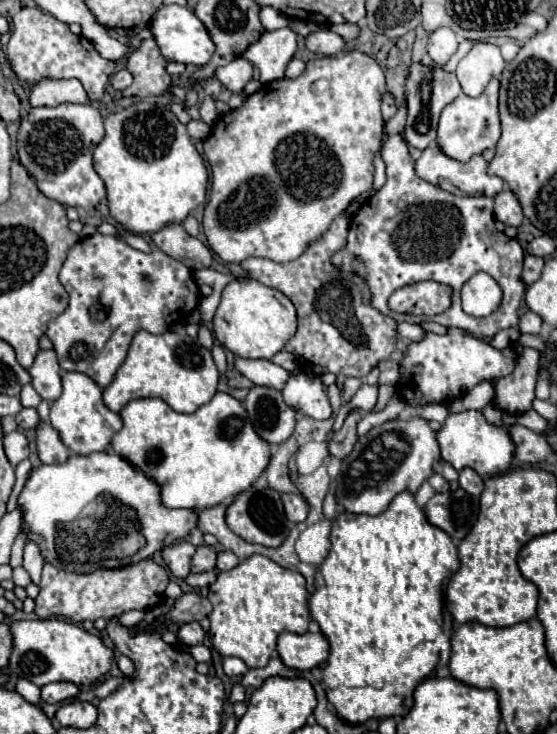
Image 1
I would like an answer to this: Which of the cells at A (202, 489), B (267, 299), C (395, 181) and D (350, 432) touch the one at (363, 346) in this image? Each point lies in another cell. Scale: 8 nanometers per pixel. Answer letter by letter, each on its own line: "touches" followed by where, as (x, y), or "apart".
A: apart
B: touches (284, 295)
C: touches (357, 275)
D: apart

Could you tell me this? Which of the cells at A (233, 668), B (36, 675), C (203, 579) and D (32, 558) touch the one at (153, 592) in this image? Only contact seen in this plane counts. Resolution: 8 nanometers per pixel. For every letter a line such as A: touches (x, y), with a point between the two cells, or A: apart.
A: apart
B: touches (58, 617)
C: apart
D: touches (41, 572)

